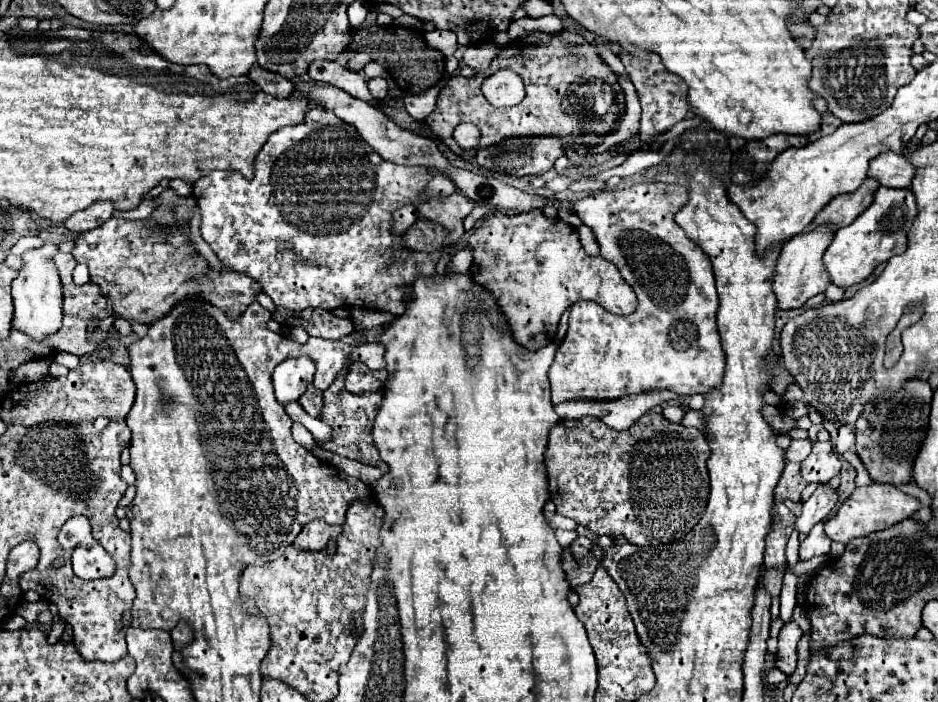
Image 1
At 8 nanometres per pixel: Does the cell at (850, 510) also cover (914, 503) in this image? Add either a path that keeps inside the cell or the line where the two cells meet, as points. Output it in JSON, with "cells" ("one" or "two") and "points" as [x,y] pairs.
{"cells":"one","points":[[882,504]]}

